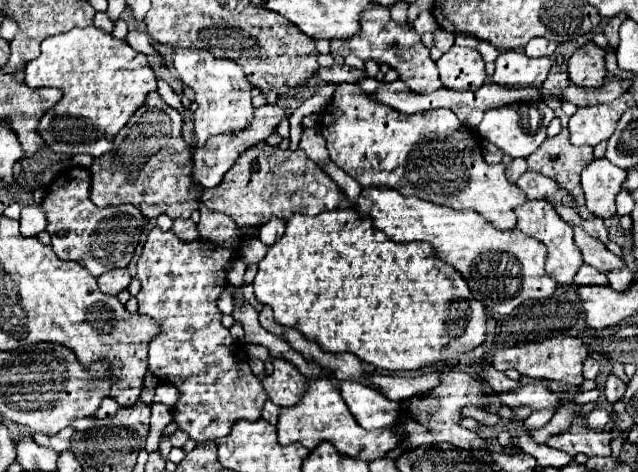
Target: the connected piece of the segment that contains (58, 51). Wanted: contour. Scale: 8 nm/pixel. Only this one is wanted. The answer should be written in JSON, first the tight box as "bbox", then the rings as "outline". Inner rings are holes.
{"bbox":[24,25,157,157],"outline":[[[93,25],[45,39],[41,55],[27,63],[24,81],[33,89],[57,87],[63,91],[63,99],[39,123],[47,147],[55,153],[87,153],[91,157],[111,151],[121,127],[145,105],[145,97],[157,91],[157,77],[147,57],[131,49],[127,41],[119,41]]]}

